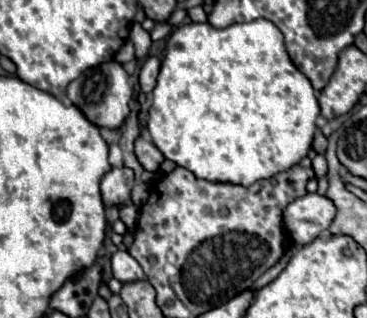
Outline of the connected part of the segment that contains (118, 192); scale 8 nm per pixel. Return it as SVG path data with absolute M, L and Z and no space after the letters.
M113 167L101 181L101 195L105 205L119 205L129 201L135 177L129 167Z

